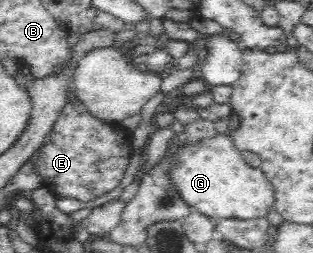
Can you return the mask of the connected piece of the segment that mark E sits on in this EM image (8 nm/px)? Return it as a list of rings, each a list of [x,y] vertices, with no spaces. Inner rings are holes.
[[[71,100],[65,104],[33,161],[42,186],[57,199],[70,198],[83,203],[117,188],[132,157],[132,148],[129,138],[125,140],[111,125],[91,117],[83,105]]]

